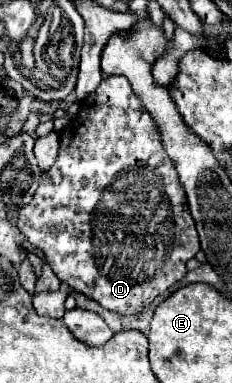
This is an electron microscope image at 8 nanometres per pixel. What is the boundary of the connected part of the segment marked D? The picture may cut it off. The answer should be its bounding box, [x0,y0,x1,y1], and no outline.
[19,76,199,316]

